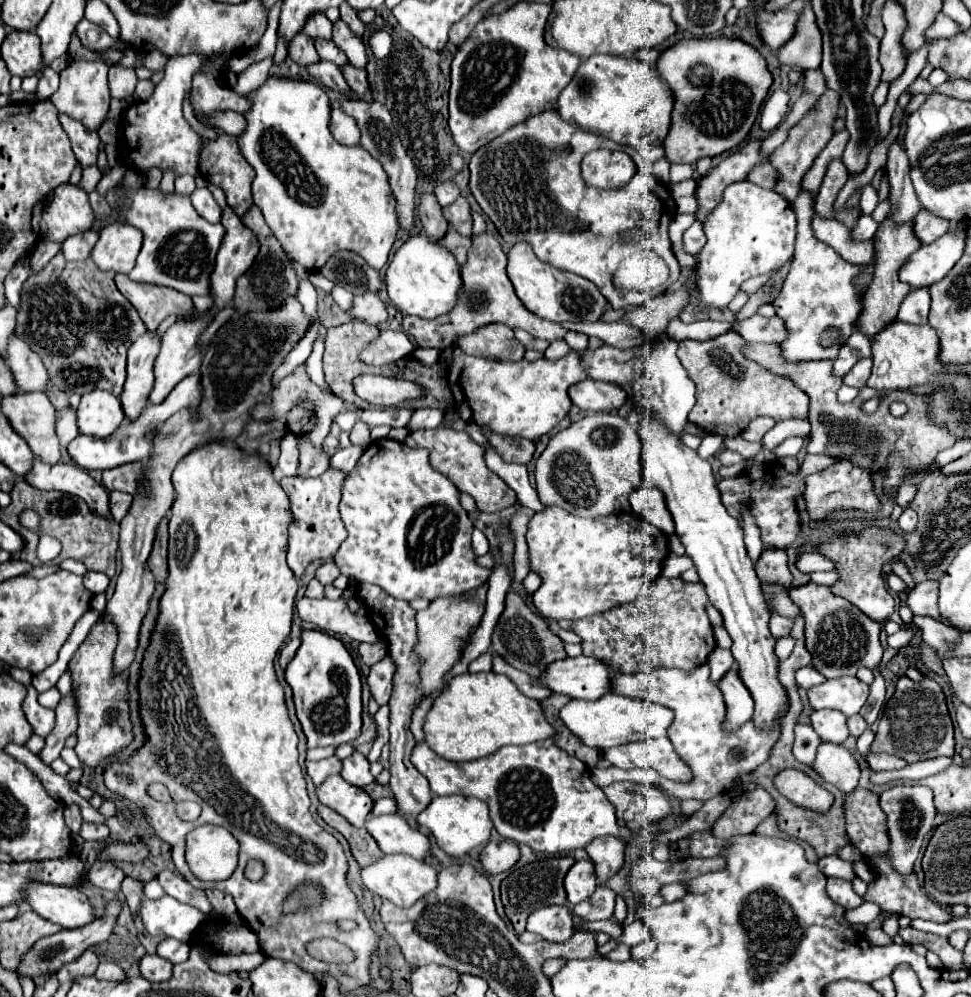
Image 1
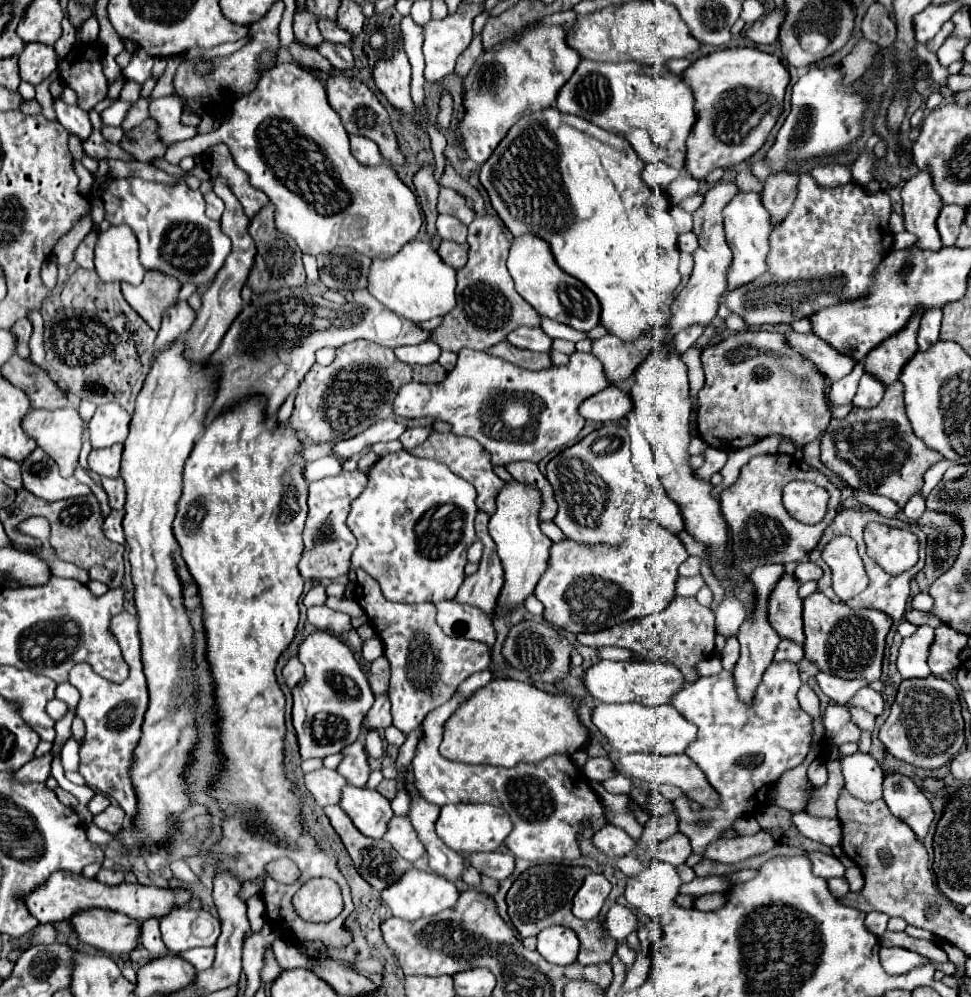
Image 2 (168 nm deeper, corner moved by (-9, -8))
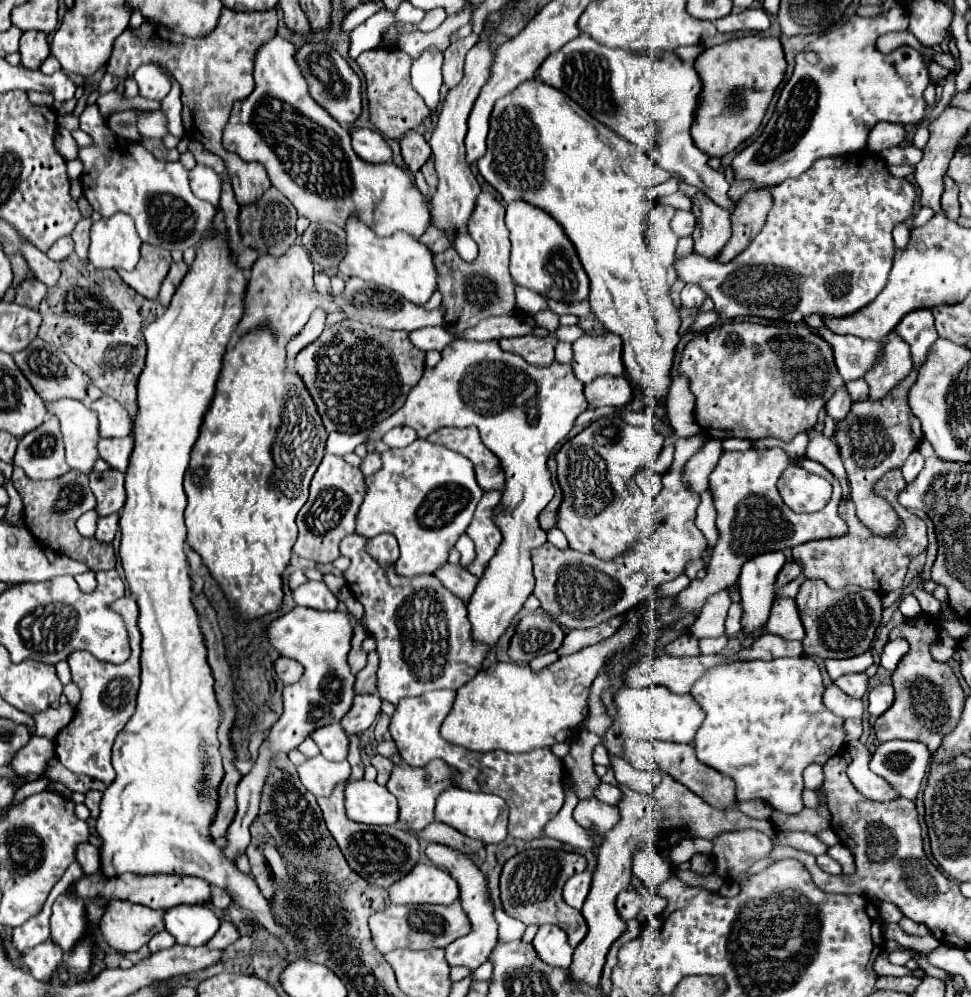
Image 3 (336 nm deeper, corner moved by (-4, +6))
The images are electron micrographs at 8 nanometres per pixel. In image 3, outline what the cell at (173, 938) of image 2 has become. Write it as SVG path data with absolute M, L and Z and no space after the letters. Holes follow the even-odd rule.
M178 905L166 911L166 931L180 945L204 947L218 931L218 917L208 905Z

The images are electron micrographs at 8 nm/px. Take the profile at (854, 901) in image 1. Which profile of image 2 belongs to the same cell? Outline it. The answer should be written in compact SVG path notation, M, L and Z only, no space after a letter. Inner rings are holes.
M841 877L841 879L829 879L827 883L829 883L829 891L833 893L833 897L839 897L841 899L843 895L847 895L851 891L845 877Z

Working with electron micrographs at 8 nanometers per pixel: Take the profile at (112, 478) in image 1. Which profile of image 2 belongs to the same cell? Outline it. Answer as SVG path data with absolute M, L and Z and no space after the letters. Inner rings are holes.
M101 477L103 489L109 495L109 505L111 509L123 509L125 507L125 485L121 477L109 479L109 477Z

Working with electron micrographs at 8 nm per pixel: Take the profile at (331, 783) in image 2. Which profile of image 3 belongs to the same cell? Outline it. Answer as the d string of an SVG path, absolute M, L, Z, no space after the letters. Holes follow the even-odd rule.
M316 755L304 761L298 767L302 785L314 797L326 797L332 793L334 785L346 781L350 777L350 763L348 761L328 761L322 755Z

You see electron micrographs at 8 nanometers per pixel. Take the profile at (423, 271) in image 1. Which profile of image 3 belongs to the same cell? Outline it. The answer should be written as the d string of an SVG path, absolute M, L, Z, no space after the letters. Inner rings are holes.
M350 217L346 221L346 257L338 265L340 273L346 277L360 277L364 281L372 281L376 285L394 289L402 293L408 301L416 305L424 305L430 295L436 291L436 269L432 263L432 253L426 245L420 245L406 233L396 233L392 237L378 237L366 223L358 217Z

